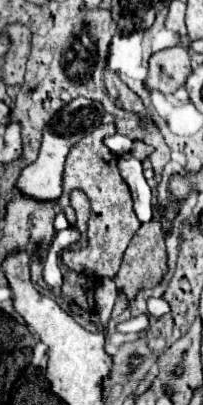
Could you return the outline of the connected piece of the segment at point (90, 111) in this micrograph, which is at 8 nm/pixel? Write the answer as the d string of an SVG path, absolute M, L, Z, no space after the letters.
M76 97L72 103L68 103L62 111L58 111L52 121L46 125L44 129L44 139L42 139L42 149L38 159L28 165L20 179L18 179L18 189L38 201L46 201L46 199L58 199L62 193L62 175L64 175L64 163L68 153L72 151L72 145L76 145L76 141L80 141L84 137L84 133L94 131L100 121L102 121L104 109L98 101L90 101L86 97Z

